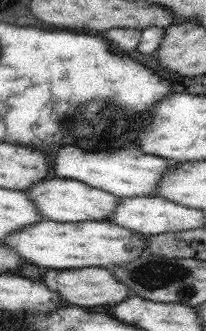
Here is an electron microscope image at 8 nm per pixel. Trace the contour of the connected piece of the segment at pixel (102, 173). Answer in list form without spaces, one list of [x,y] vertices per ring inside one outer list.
[[[62,146],[57,151],[46,153],[48,166],[55,169],[54,176],[63,179],[76,179],[89,187],[107,191],[118,199],[134,196],[152,196],[156,194],[156,185],[164,171],[168,171],[174,161],[144,154],[134,147],[118,150],[84,152],[78,146]]]

